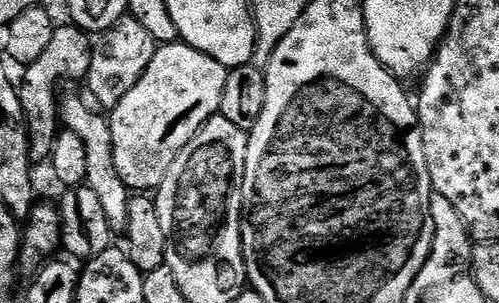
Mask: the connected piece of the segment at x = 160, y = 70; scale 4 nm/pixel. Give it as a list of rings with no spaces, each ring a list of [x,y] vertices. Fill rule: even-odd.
[[[174,43],[158,48],[139,83],[135,83],[135,87],[131,87],[131,91],[127,91],[127,95],[123,95],[123,99],[119,99],[117,106],[108,114],[111,143],[115,151],[115,171],[119,171],[119,179],[123,179],[130,191],[156,191],[171,163],[175,163],[179,151],[195,139],[198,131],[212,117],[218,116],[226,72],[225,66],[190,45]]]

